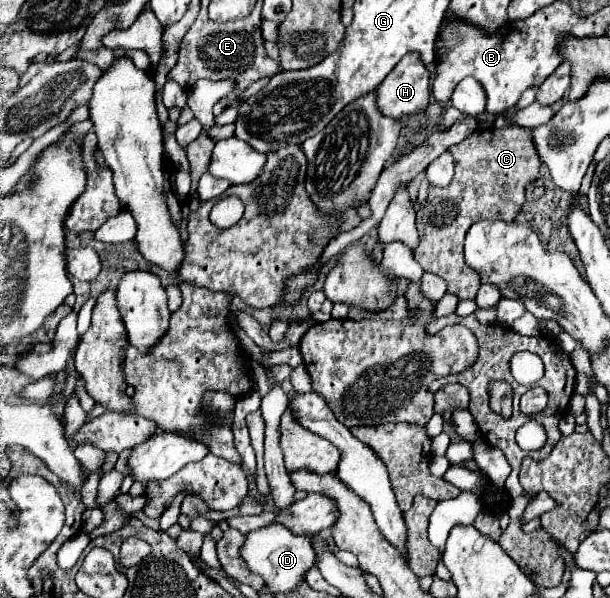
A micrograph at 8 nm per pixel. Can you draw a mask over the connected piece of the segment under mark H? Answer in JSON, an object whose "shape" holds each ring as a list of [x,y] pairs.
{"shape":[[[416,53],[402,57],[390,71],[390,77],[378,85],[378,107],[388,117],[418,115],[426,109],[430,97],[430,71]]]}

